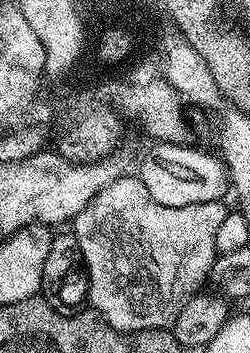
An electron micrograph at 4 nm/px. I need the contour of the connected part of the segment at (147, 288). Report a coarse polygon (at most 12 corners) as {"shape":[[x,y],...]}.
{"shape":[[120,175],[71,221],[89,300],[169,328],[219,255],[221,200]]}

